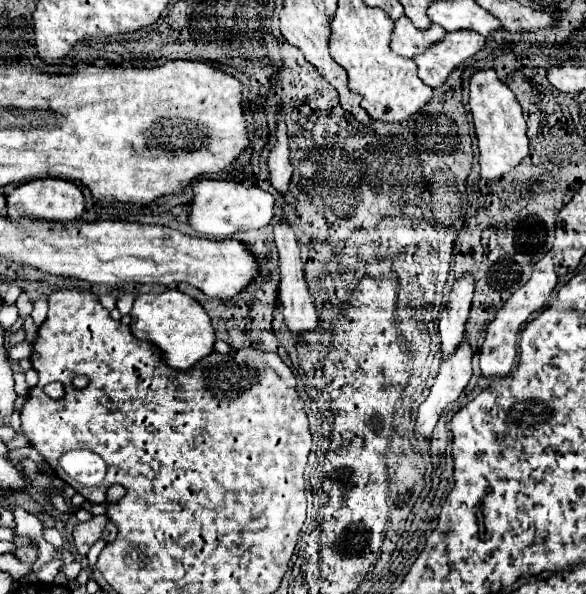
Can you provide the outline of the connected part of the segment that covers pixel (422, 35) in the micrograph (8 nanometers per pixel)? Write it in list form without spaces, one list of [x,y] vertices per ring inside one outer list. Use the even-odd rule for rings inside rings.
[[[400,16],[394,22],[390,48],[400,56],[412,58],[412,56],[416,56],[416,52],[424,52],[424,48],[428,48],[428,44],[434,44],[444,34],[446,34],[446,30],[440,28],[440,24],[432,24],[428,30],[418,30],[406,16]]]

